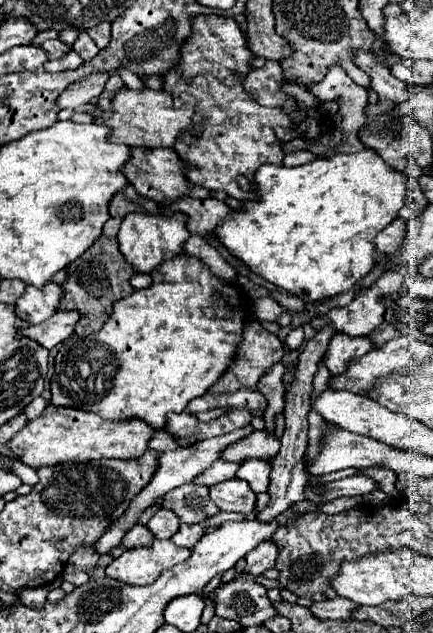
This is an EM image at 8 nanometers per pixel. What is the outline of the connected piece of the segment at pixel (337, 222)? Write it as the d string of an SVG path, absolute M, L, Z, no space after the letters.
M372 149L352 155L336 153L330 157L318 157L300 167L262 165L260 171L254 173L254 185L248 179L240 181L240 177L238 185L244 191L254 191L256 201L244 201L240 211L226 215L214 231L216 241L252 273L286 289L302 301L330 299L352 289L362 277L366 277L374 267L376 247L372 245L372 237L398 217L408 195L404 175L392 171Z

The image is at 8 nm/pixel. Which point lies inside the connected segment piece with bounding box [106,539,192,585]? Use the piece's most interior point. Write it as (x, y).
(141, 566)

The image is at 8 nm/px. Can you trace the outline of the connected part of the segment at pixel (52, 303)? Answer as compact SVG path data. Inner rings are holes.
M46 283L42 289L26 285L26 291L16 301L16 317L38 325L58 311L58 301L62 299L62 287L56 283Z

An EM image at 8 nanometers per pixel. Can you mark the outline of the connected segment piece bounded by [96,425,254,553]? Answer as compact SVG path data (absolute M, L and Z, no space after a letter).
M246 425L246 427L236 429L236 431L232 431L232 433L226 433L226 435L220 435L220 437L212 437L212 439L204 439L204 441L198 441L198 443L192 445L192 447L162 453L160 459L158 459L158 471L154 473L150 485L148 485L140 495L134 497L134 501L130 503L130 509L120 517L120 521L116 521L116 523L114 523L114 525L96 541L96 549L98 549L100 553L108 553L110 549L114 549L114 547L120 543L120 539L124 537L124 533L126 533L130 527L136 525L138 517L144 513L144 509L148 509L148 505L150 505L154 499L162 497L166 491L170 491L170 489L174 489L174 487L180 487L180 485L184 485L184 483L192 481L192 479L196 477L196 473L204 471L204 469L210 467L216 459L220 459L222 451L224 451L228 445L232 445L232 443L236 443L236 441L248 437L252 431L254 431L254 427L252 427L252 425Z

